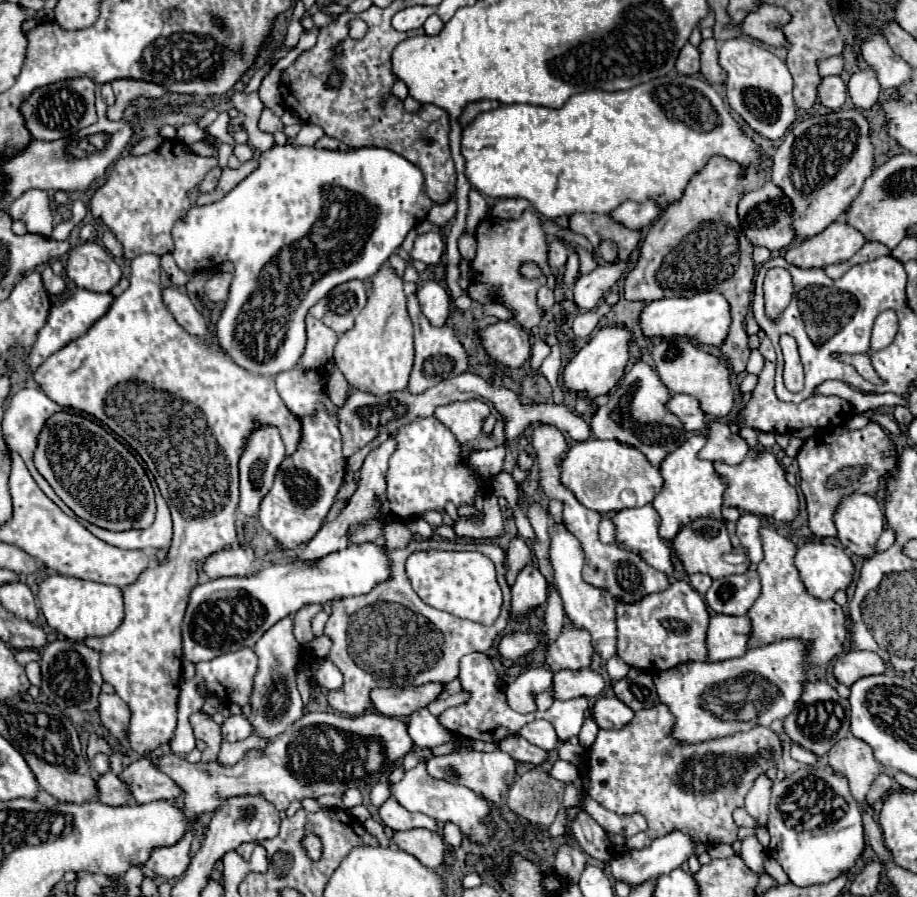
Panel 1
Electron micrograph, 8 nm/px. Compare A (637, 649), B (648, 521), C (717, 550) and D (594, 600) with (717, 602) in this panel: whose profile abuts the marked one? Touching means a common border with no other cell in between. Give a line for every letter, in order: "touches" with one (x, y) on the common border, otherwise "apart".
A: touches (706, 604)
B: apart
C: touches (731, 575)
D: apart

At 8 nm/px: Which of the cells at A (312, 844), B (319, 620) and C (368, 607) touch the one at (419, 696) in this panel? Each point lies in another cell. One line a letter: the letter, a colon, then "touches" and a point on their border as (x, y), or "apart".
A: apart
B: apart
C: touches (399, 686)

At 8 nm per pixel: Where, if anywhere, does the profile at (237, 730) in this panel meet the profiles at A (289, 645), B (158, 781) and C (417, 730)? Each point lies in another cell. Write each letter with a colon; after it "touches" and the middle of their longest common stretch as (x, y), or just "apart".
A: touches (251, 724)
B: apart
C: apart

